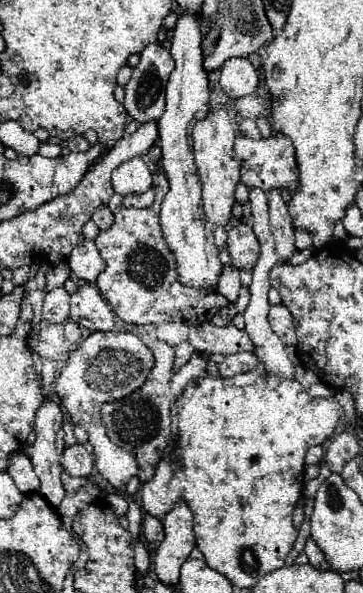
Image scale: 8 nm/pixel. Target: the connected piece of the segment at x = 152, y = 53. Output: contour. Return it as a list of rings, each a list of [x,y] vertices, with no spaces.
[[[159,42],[149,44],[141,50],[139,54],[139,64],[133,68],[133,76],[127,82],[127,96],[125,96],[125,108],[131,114],[131,118],[135,118],[137,122],[145,124],[145,122],[155,122],[159,120],[159,116],[165,110],[165,98],[163,98],[163,86],[167,84],[167,78],[171,74],[171,70],[175,68],[175,60],[171,58],[171,52],[167,48],[163,48]]]

